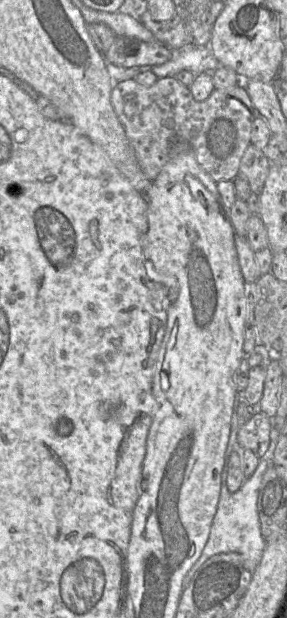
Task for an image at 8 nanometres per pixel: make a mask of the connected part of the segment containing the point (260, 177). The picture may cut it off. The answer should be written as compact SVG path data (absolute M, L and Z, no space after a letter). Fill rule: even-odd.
M252 144L246 149L239 167L239 177L249 182L254 194L260 194L268 177L271 162L263 153Z

